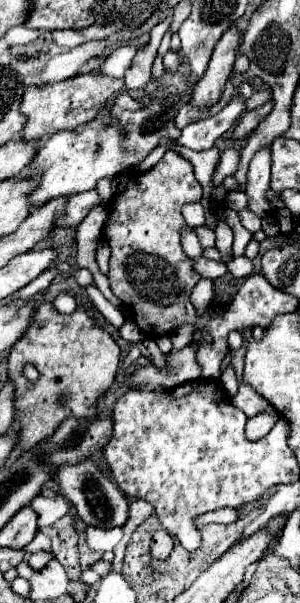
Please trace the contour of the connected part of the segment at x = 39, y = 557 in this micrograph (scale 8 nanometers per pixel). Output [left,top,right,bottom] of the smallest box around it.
[29,552,53,570]

